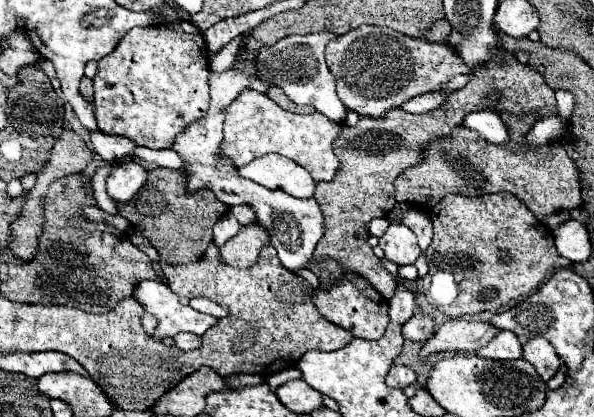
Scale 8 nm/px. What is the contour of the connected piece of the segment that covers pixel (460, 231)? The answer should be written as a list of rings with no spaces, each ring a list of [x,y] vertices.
[[[512,194],[466,198],[444,196],[430,212],[434,240],[426,250],[430,272],[422,278],[428,302],[446,316],[498,310],[514,298],[530,294],[556,268],[572,266],[554,246],[552,232]]]

